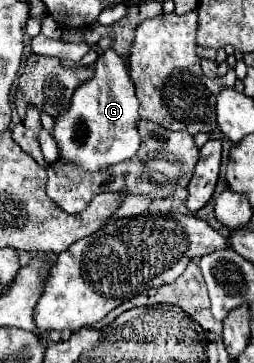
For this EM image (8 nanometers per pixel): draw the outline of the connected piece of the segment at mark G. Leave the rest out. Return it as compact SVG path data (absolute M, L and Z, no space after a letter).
M113 49L103 51L95 63L93 79L75 89L69 111L55 119L55 141L59 143L61 163L97 171L135 157L141 143L137 133L137 111L139 101L129 77L129 67Z

